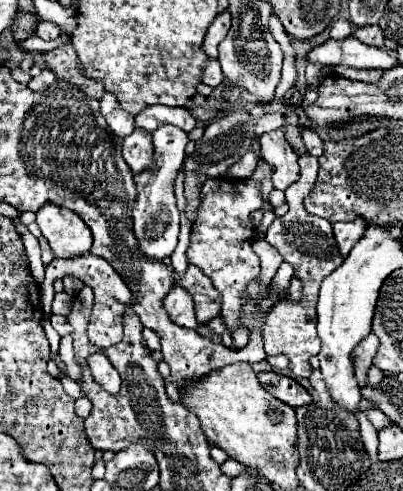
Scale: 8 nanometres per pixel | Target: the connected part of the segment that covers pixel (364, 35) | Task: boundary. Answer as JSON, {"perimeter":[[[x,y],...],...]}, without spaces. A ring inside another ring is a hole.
{"perimeter":[[[363,26],[363,28],[357,28],[353,32],[353,36],[357,40],[361,40],[363,44],[367,44],[367,46],[379,46],[379,48],[383,46],[383,40],[385,40],[379,26]]]}

